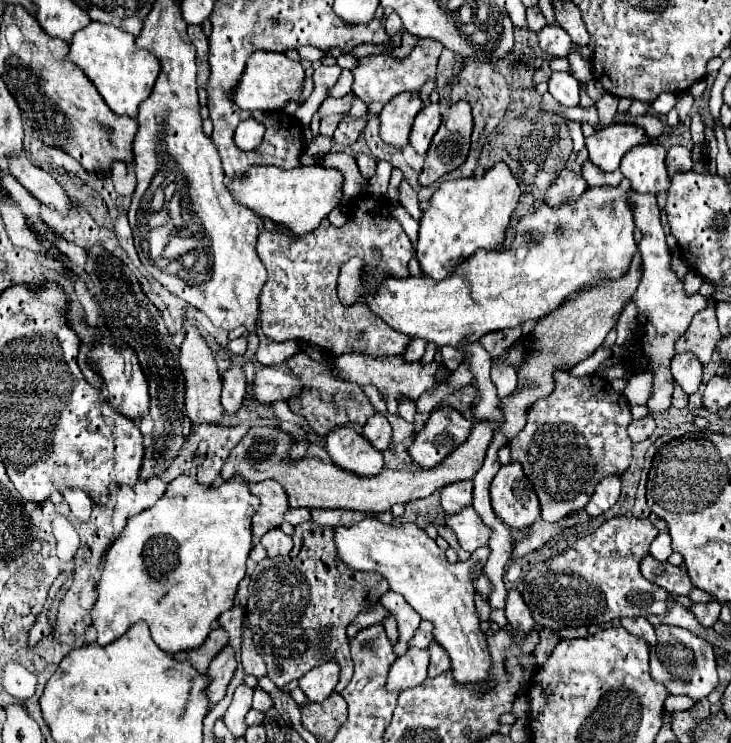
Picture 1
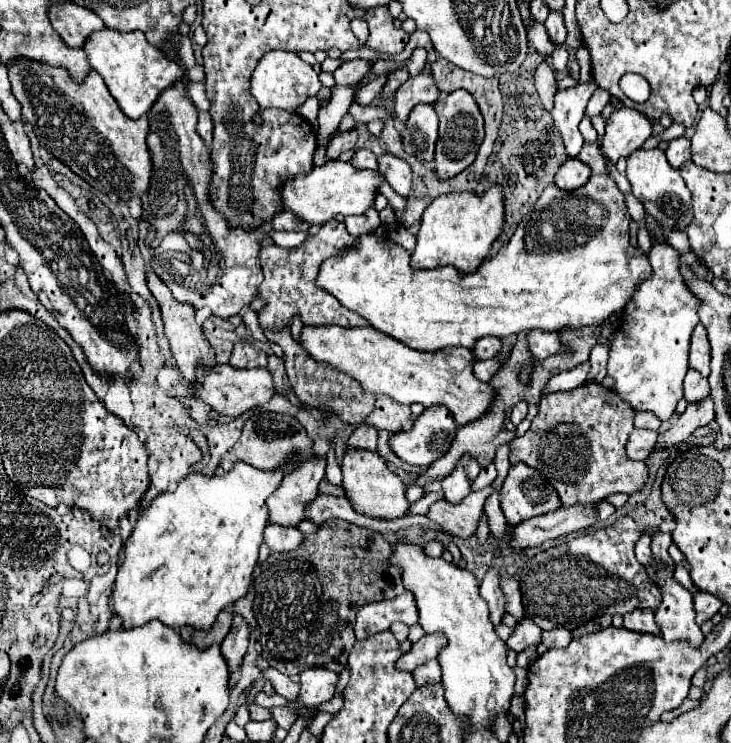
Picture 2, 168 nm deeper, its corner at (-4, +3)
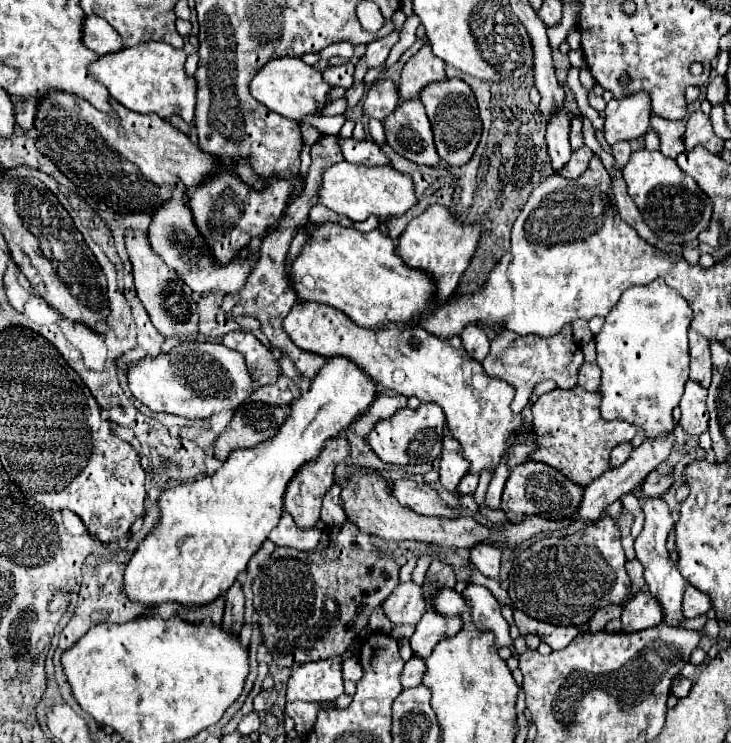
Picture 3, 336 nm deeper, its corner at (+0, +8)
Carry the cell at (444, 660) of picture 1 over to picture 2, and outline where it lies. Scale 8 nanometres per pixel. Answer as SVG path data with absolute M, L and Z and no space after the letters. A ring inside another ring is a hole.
M433 659L433 661L427 661L425 665L413 669L411 675L413 675L417 687L429 685L429 683L439 683L439 681L441 681L441 667L439 667L439 663Z

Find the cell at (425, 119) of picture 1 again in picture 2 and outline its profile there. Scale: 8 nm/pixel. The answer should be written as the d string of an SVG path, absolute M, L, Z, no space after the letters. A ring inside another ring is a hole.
M417 105L409 113L407 125L401 131L405 153L421 161L433 161L437 143L437 123L439 119L433 105Z

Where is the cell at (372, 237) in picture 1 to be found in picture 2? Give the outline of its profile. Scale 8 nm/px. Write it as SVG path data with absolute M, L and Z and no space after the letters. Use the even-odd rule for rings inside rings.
M339 221L325 223L317 235L307 237L295 249L283 249L277 245L261 247L261 267L263 267L263 283L259 285L259 295L265 297L267 307L259 313L259 323L263 329L279 329L291 325L291 317L295 313L301 315L303 325L345 325L345 327L361 327L369 325L361 321L355 313L349 313L335 297L317 289L315 277L319 273L321 261L337 255L341 249L353 245L357 239L347 233L345 225Z

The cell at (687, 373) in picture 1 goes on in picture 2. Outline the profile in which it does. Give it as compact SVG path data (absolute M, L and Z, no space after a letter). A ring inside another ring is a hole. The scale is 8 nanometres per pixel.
M689 369L685 377L685 399L689 403L697 403L709 397L709 383L705 377L701 377L697 371Z

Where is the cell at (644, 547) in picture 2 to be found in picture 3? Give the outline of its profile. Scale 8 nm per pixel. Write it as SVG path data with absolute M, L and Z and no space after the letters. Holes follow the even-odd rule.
M627 492L625 496L621 496L621 504L623 504L625 510L633 512L633 516L635 516L635 526L631 528L631 536L637 538L637 534L639 534L641 528L643 528L643 510L641 510L639 498L637 498L633 492Z

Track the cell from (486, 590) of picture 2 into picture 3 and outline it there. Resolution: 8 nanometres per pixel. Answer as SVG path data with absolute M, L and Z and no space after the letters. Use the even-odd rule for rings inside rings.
M467 586L463 596L471 604L473 622L481 630L495 632L495 646L511 646L509 624L501 616L501 604L495 600L495 596L485 586Z

